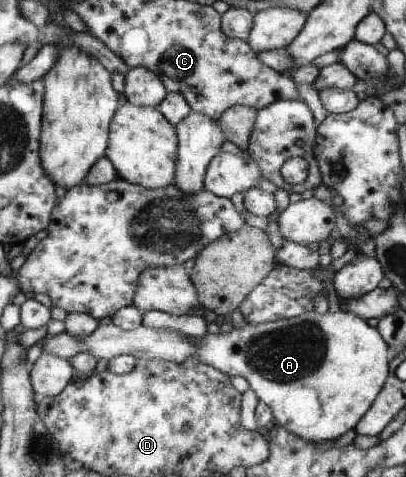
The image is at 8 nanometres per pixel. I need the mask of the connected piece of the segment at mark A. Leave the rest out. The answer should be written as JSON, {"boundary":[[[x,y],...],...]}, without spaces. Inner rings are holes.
{"boundary":[[[339,309],[337,312],[327,311],[325,314],[311,311],[301,313],[290,319],[279,319],[259,325],[248,323],[245,328],[233,328],[231,332],[213,335],[210,332],[205,337],[190,337],[171,328],[157,329],[139,325],[131,330],[123,330],[117,325],[99,325],[85,338],[70,335],[60,327],[54,328],[40,341],[42,352],[69,360],[77,353],[88,352],[98,360],[108,360],[119,354],[131,354],[136,359],[148,361],[168,360],[182,363],[189,357],[195,357],[203,364],[214,366],[217,370],[229,376],[243,376],[256,392],[258,400],[265,403],[274,414],[276,422],[286,427],[295,436],[314,442],[331,442],[338,440],[345,432],[355,430],[359,421],[372,408],[375,398],[382,392],[386,378],[390,376],[390,348],[386,339],[376,328],[371,327],[359,315]]]}

